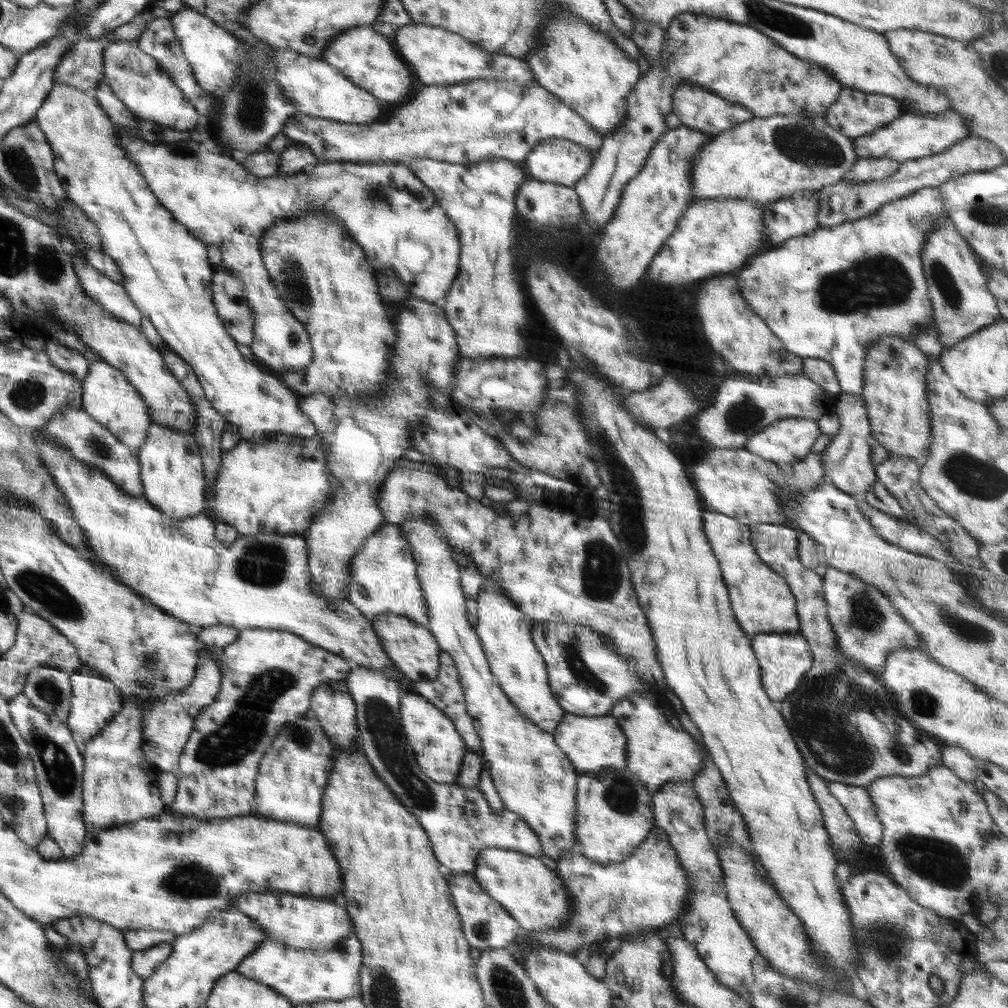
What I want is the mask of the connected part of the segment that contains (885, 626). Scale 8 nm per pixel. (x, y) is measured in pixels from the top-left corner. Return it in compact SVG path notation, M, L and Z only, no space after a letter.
M828 568L823 576L827 619L836 635L839 651L879 675L885 658L897 648L923 648L918 633L897 613L891 602L875 586L849 572Z

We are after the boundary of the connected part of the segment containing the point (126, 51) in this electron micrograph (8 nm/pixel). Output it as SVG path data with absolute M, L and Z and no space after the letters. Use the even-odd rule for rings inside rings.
M135 39L113 40L105 49L104 80L111 85L111 91L128 107L136 117L172 130L191 131L200 119L197 110L174 84L169 74L163 72L156 59L144 54Z

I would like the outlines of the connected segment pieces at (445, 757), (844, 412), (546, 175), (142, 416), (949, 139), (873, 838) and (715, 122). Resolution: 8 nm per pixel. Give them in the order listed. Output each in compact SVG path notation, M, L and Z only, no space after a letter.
M416 692L402 693L400 714L408 742L421 771L434 782L454 783L460 772L467 748L454 723L429 700Z
M844 393L838 394L837 398L832 412L838 417L840 431L825 448L823 472L828 481L832 482L836 488L845 494L860 499L868 492L870 485L878 482L874 465L870 460L870 443L874 441L872 428L863 400L858 400L858 396Z
M550 138L537 144L521 163L530 177L573 187L596 160L596 151L566 138Z
M95 361L89 363L88 375L82 381L82 387L82 408L126 446L139 450L149 437L152 416L148 416L149 406L144 396L129 382L128 376L110 363Z
M949 109L940 114L920 115L902 113L896 120L874 129L866 136L853 138L853 149L860 158L890 158L890 161L904 162L940 154L955 142L971 136L964 124L964 119L954 110Z
M827 780L827 787L854 821L855 831L865 848L877 849L881 843L883 826L877 817L866 787L830 780Z
M681 84L673 90L673 110L674 116L681 120L682 125L714 136L755 117L754 113L744 106L724 100L696 84Z

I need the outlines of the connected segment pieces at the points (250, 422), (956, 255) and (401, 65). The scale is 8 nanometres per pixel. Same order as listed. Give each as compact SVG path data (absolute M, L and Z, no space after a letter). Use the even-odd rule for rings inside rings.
M55 80L51 93L45 98L45 102L41 108L37 110L34 121L37 122L39 129L45 134L46 140L51 146L54 157L53 167L56 176L59 178L61 187L66 191L67 198L77 207L80 207L87 214L88 218L97 226L101 236L103 254L113 258L121 267L124 277L121 284L125 287L125 291L129 294L129 297L133 299L133 302L137 305L137 309L141 311L141 315L152 322L152 326L156 328L165 345L172 349L178 357L190 364L192 372L194 372L194 375L198 378L200 387L203 389L206 401L210 403L210 407L216 409L224 418L227 418L226 422L228 425L238 428L238 434L240 434L242 441L268 442L268 440L270 440L270 436L268 435L272 433L294 435L299 437L300 440L306 440L306 438L316 436L316 426L310 422L308 415L298 406L299 396L294 390L286 386L280 379L270 376L270 374L266 374L266 372L262 372L252 361L246 361L237 342L225 331L224 325L213 303L213 294L211 291L213 268L212 264L209 262L206 245L201 240L198 240L198 238L196 238L183 224L180 224L167 208L162 206L157 195L153 193L149 184L145 181L141 170L130 158L128 158L128 153L119 143L119 138L114 128L114 122L109 118L109 115L105 113L98 98L91 92L83 91Z
M938 221L925 238L921 254L924 278L932 303L933 317L944 349L994 322L999 314L997 302L988 290L983 266L953 222Z
M358 26L337 34L323 50L321 59L335 66L360 88L389 104L405 102L419 86L410 67L395 49L392 38L378 34L372 27Z

